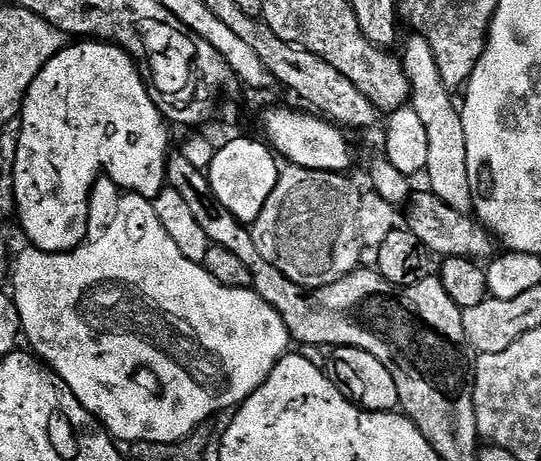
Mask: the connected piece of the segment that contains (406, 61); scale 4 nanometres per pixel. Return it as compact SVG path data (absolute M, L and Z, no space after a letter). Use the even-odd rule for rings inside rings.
M413 33L412 39L404 46L402 61L408 83L412 89L410 105L418 112L422 124L426 124L426 138L430 143L426 159L427 189L438 196L450 208L463 214L473 209L470 188L470 168L466 168L466 128L462 128L461 107L454 99L453 91L446 88L442 72L438 72L438 60L434 60L434 48L422 35Z

